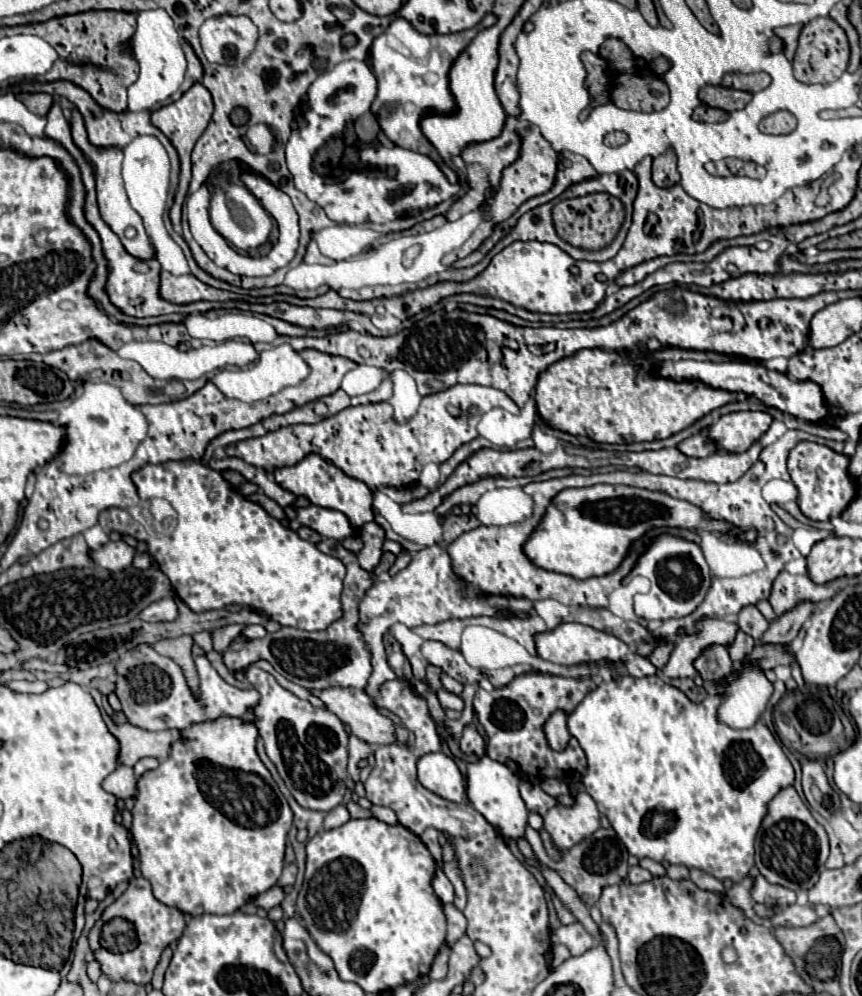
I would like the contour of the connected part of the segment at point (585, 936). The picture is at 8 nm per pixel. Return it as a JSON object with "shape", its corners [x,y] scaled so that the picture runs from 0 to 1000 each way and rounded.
{"shape":[[[673,927],[650,929],[645,935],[640,935],[638,945],[640,945],[640,949],[645,949],[645,947],[657,949],[664,959],[675,959],[677,955],[689,951],[689,941]]]}

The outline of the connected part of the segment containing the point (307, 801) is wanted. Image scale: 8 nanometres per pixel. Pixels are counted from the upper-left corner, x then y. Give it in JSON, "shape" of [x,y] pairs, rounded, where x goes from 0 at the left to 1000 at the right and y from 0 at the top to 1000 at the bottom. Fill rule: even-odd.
{"shape":[[[290,670],[285,674],[285,682],[304,700],[304,704],[295,710],[295,716],[299,718],[297,730],[306,742],[309,756],[320,768],[325,780],[332,784],[341,802],[350,810],[367,814],[383,814],[394,808],[401,794],[399,782],[404,764],[404,742],[397,724],[392,724],[387,716],[346,702],[341,696],[323,688],[313,676],[299,670]]]}

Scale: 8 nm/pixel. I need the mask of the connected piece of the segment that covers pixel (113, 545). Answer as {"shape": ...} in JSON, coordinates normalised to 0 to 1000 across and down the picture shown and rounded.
{"shape":[[[128,543],[128,545],[123,545],[121,549],[107,553],[104,557],[107,557],[107,561],[109,561],[118,571],[142,573],[142,571],[146,571],[148,567],[153,567],[153,561],[155,561],[155,557],[158,557],[158,551],[151,549],[151,547],[144,545],[144,543]]]}

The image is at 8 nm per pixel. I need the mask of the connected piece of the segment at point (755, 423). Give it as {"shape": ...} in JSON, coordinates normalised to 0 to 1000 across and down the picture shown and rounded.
{"shape":[[[886,413],[845,415],[824,429],[824,439],[831,443],[833,451],[861,455],[891,433],[896,423],[898,421]]]}

